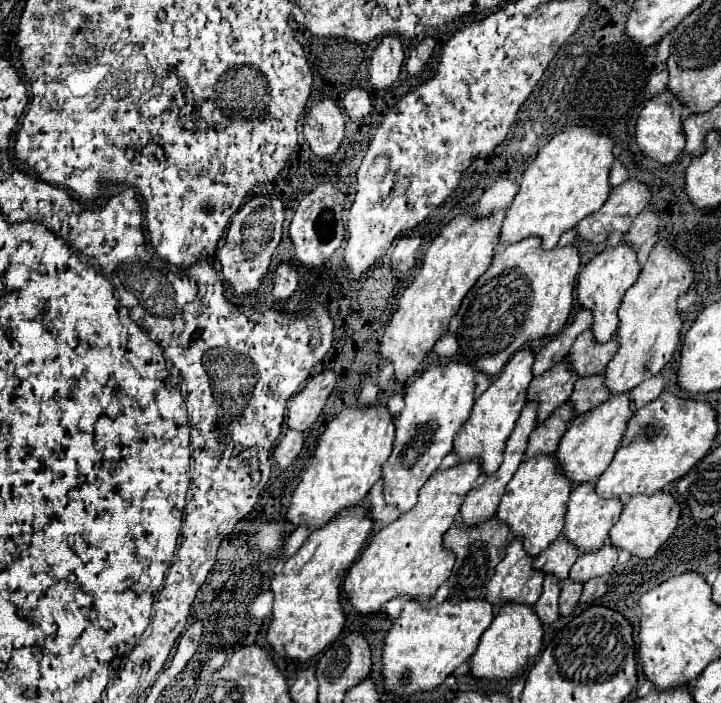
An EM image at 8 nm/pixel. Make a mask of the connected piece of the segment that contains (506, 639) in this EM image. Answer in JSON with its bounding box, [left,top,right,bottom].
[470,604,544,680]

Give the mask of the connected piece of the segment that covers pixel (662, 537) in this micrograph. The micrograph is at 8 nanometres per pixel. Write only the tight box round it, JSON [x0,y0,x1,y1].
[610,492,680,558]

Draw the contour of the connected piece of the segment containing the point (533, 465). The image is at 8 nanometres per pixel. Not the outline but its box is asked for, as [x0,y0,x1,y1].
[496,456,572,558]

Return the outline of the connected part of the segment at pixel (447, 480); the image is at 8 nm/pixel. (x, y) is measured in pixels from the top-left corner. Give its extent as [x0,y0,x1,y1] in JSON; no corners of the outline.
[342,460,480,614]

